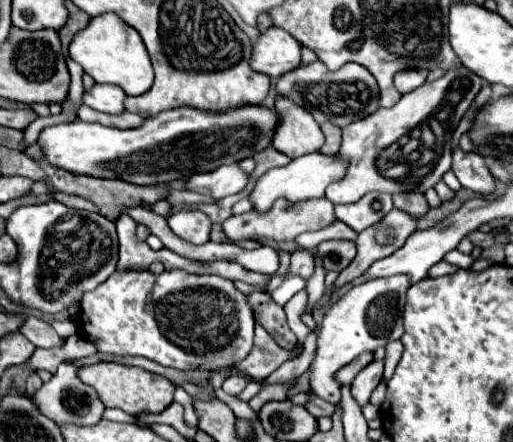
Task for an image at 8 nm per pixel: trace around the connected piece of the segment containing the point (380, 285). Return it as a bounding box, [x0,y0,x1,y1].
[310,275,410,405]

